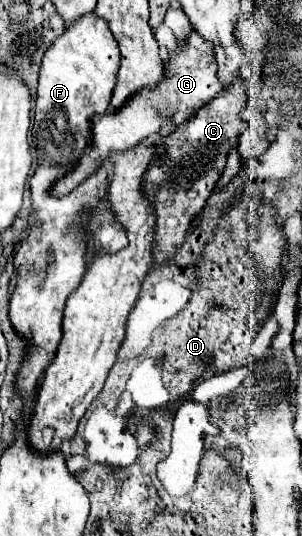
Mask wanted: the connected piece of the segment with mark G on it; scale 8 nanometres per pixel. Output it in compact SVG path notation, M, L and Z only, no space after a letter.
M193 32L189 40L177 48L175 56L171 56L171 62L165 70L165 80L153 92L141 92L141 96L137 96L137 100L133 100L133 104L129 104L129 108L125 108L121 116L113 116L111 112L107 112L105 116L97 116L97 120L93 120L95 142L91 144L89 152L85 152L77 168L53 186L53 196L63 196L77 188L77 184L89 178L89 174L93 174L101 162L107 162L111 150L133 148L137 140L145 140L145 136L157 136L161 128L161 118L173 118L175 110L187 112L189 108L199 108L201 102L213 100L213 96L221 92L223 88L221 80L217 78L217 62L213 60L213 48L209 48L209 44Z

